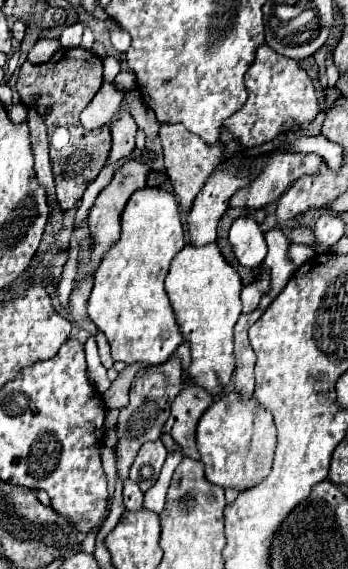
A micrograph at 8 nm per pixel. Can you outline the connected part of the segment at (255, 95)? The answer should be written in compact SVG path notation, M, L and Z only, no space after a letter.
M267 44L259 46L255 62L245 74L245 88L249 94L247 102L221 126L221 132L229 132L233 140L245 150L271 142L293 126L313 122L319 114L317 94L307 72L299 68L293 58L281 58L281 54L271 50Z

